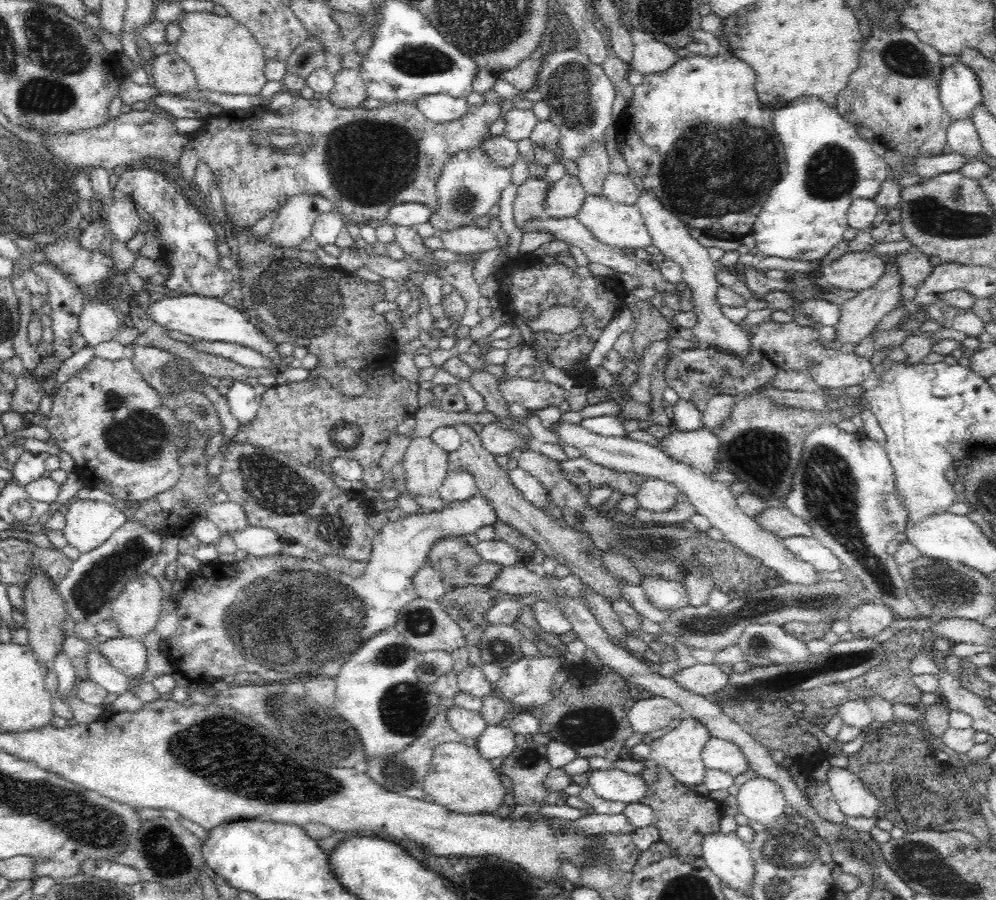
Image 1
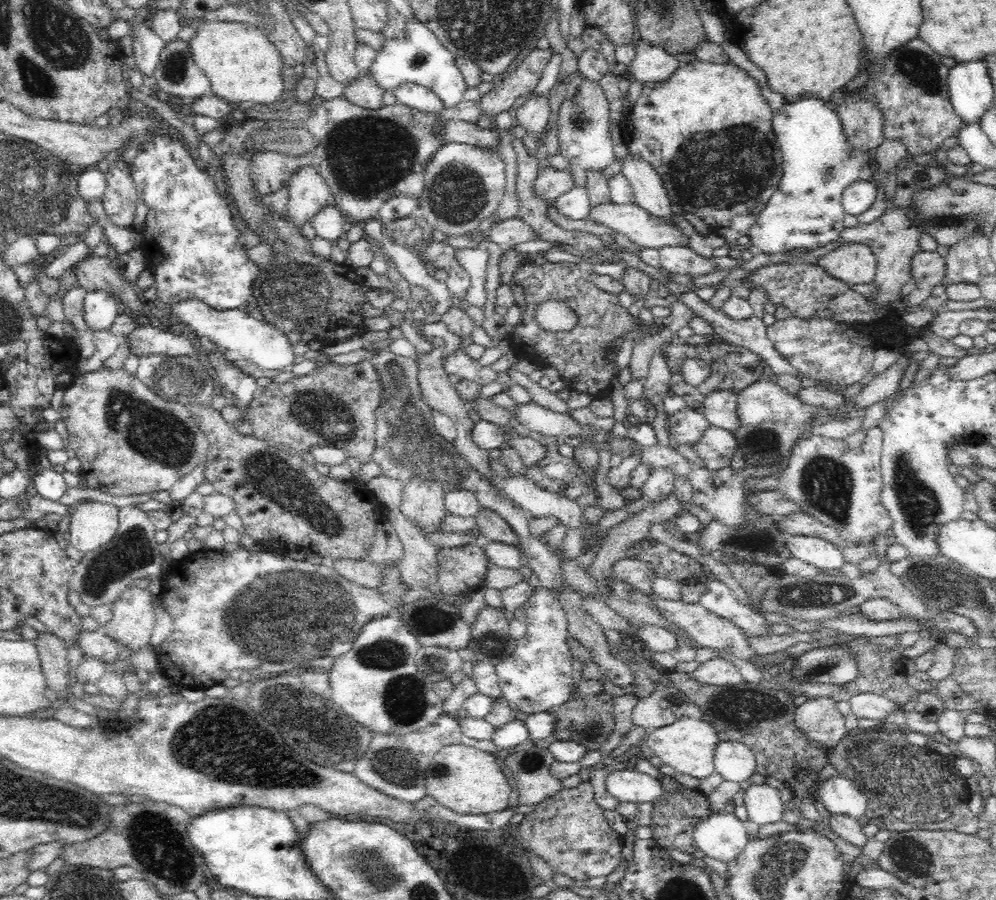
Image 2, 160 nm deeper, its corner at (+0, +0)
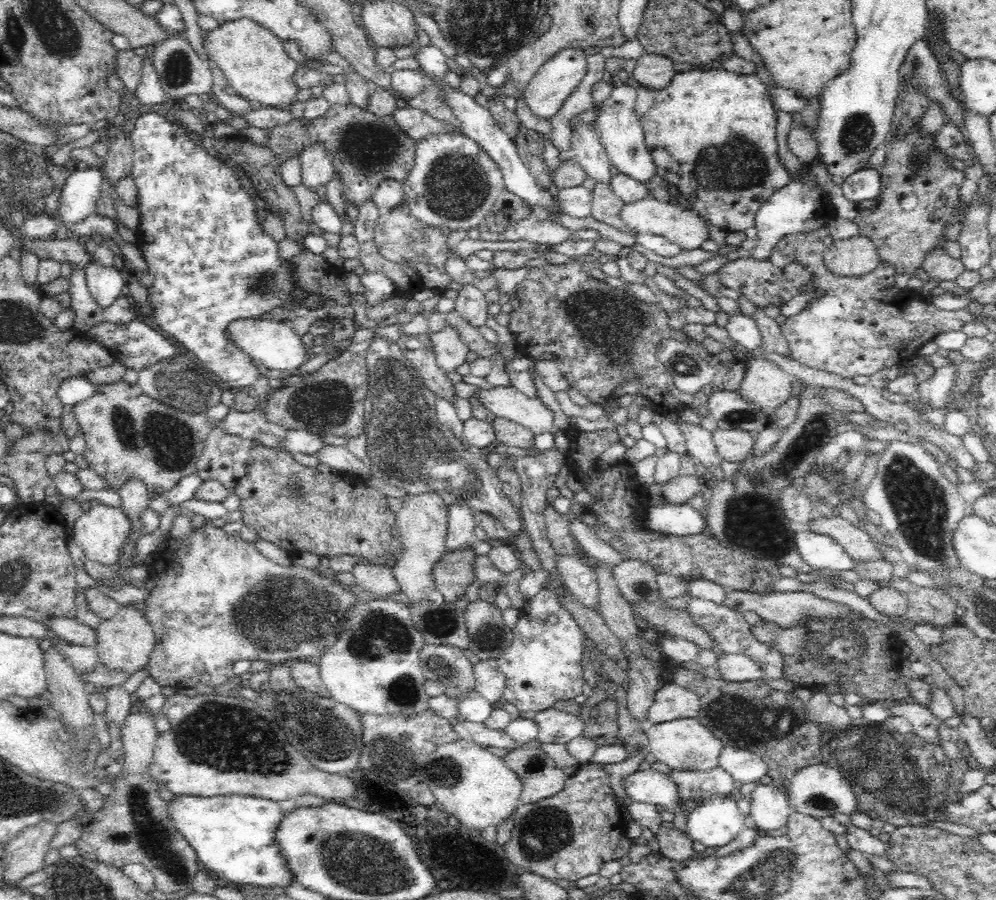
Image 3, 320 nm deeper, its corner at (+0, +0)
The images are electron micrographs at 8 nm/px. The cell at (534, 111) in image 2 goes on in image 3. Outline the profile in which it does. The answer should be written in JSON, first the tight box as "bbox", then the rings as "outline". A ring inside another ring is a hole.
{"bbox":[523,48,588,120],"outline":[[[581,48],[560,49],[550,60],[547,60],[544,66],[539,68],[538,74],[534,75],[528,86],[526,86],[523,96],[528,108],[534,116],[550,120],[564,104],[571,92],[574,92],[577,84],[584,78],[588,70],[588,61],[586,54]]]}

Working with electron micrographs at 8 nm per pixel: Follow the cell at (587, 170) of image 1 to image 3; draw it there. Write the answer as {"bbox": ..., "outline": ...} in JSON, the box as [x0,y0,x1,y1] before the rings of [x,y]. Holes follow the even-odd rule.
{"bbox":[591,182,628,232],"outline":[[[598,182],[592,191],[592,196],[591,216],[618,230],[628,232],[628,226],[625,226],[618,216],[624,202],[616,196],[612,187]]]}

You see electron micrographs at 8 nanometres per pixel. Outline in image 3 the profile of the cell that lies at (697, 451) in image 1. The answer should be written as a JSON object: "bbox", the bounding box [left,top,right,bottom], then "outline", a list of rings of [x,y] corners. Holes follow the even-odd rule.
{"bbox":[713,428,754,461],"outline":[[[719,428],[713,433],[713,438],[722,461],[743,461],[754,449],[754,436],[746,430]]]}

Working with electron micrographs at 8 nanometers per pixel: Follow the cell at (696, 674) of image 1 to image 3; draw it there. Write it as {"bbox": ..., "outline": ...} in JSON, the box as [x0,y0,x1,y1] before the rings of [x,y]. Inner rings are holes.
{"bbox":[716,654,764,682],"outline":[[[723,654],[718,656],[716,667],[726,681],[744,682],[762,679],[764,670],[750,657],[742,654]]]}

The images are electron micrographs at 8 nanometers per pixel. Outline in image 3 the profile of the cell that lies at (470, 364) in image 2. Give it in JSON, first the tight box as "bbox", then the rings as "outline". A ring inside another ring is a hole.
{"bbox":[429,323,469,373],"outline":[[[446,323],[440,331],[429,334],[436,352],[437,364],[446,373],[454,373],[466,362],[469,352],[467,344],[460,339],[458,331]]]}

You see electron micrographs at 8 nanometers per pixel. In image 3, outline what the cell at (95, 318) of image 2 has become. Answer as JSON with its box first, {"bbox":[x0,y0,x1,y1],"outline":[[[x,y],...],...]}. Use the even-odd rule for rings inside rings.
{"bbox":[84,261,124,310],"outline":[[[94,261],[85,266],[84,273],[93,302],[96,302],[96,306],[100,307],[100,310],[110,306],[123,292],[124,277],[116,267],[103,266]]]}

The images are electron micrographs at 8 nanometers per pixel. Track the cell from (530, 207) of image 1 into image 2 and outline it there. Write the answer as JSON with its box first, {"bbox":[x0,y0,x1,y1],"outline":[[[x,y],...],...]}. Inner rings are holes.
{"bbox":[532,165,574,202],"outline":[[[547,165],[546,168],[539,169],[536,180],[532,182],[532,189],[536,196],[546,202],[555,201],[574,185],[574,177],[568,168],[558,170]]]}

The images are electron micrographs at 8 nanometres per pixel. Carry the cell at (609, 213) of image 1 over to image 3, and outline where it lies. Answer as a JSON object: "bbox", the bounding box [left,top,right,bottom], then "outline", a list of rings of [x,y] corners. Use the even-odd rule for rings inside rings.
{"bbox":[618,196,710,250],"outline":[[[648,196],[632,204],[624,204],[618,214],[621,222],[631,230],[636,230],[637,235],[658,235],[664,236],[672,244],[686,250],[701,248],[702,242],[710,238],[710,230],[705,217],[698,215],[694,209],[688,209],[675,200],[658,200]]]}

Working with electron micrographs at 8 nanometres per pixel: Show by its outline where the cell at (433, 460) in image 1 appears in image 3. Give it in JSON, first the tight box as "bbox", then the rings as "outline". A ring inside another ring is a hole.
{"bbox":[393,493,449,606],"outline":[[[438,493],[408,494],[403,500],[403,508],[397,512],[395,523],[402,535],[403,552],[401,554],[405,557],[397,560],[393,566],[393,575],[401,591],[410,598],[407,604],[414,606],[416,602],[430,600],[435,590],[433,566],[446,551],[449,508]]]}

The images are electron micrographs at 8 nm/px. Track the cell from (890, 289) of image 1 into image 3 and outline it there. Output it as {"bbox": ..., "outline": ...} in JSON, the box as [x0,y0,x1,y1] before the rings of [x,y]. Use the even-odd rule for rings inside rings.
{"bbox":[852,123,964,276],"outline":[[[916,123],[905,137],[894,137],[887,142],[886,160],[880,169],[881,189],[877,203],[873,209],[861,209],[859,215],[852,220],[857,234],[868,237],[876,245],[881,262],[891,265],[896,276],[902,273],[912,276],[924,262],[924,256],[937,248],[936,243],[941,238],[944,221],[948,220],[952,212],[953,202],[964,180],[964,171],[956,170],[950,165],[951,157],[948,154],[935,152],[934,136],[936,133],[922,137]]]}

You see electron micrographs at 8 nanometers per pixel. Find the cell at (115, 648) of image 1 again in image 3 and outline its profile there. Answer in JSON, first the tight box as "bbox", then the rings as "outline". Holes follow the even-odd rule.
{"bbox":[45,618,98,647],"outline":[[[56,618],[48,620],[45,625],[46,628],[52,630],[61,641],[65,641],[68,644],[88,647],[94,647],[98,644],[96,630],[80,623],[76,618]]]}

